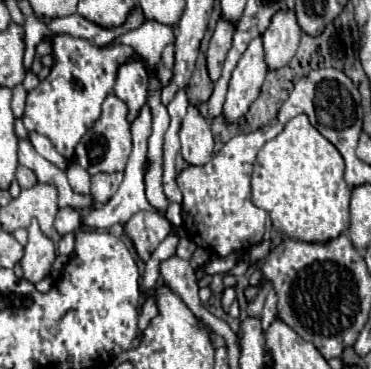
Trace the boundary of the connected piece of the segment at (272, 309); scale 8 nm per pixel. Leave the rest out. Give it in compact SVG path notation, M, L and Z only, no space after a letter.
M264 283L260 293L248 301L248 315L252 317L260 317L262 319L262 329L268 329L270 321L274 321L276 317L276 291L272 287L272 283Z

